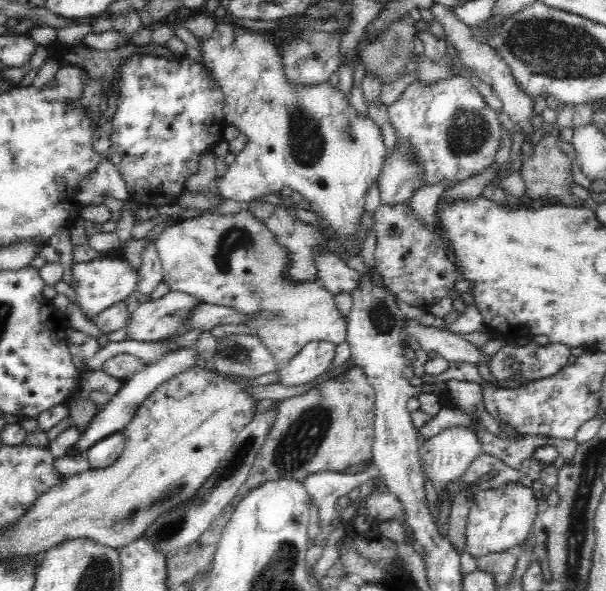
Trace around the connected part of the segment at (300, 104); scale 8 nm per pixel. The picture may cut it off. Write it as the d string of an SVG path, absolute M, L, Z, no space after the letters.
M226 19L216 24L211 38L200 42L200 46L204 65L215 72L217 85L224 96L223 112L225 112L225 122L229 126L235 125L235 127L240 129L243 133L243 136L249 139L249 141L247 141L247 147L236 155L235 162L228 167L228 171L225 173L224 177L219 179L218 186L220 189L220 196L225 199L234 199L235 201L246 204L253 200L261 199L263 196L269 194L277 194L281 192L283 187L291 187L294 195L297 198L307 199L307 201L311 203L311 211L319 214L323 220L327 220L327 224L329 224L336 233L340 233L340 235L353 235L360 227L367 190L371 187L372 183L375 183L375 179L377 179L379 171L381 171L381 167L383 166L385 147L379 127L368 117L365 117L365 119L363 117L357 117L355 109L350 105L345 95L343 95L341 91L333 91L328 83L325 83L325 85L317 85L317 87L309 87L309 89L294 89L292 85L285 81L286 74L283 71L282 57L279 51L275 49L271 37L259 35L259 31L251 32L251 29L235 25L233 22L232 24L228 24L228 20Z

